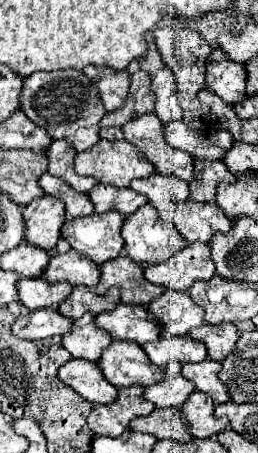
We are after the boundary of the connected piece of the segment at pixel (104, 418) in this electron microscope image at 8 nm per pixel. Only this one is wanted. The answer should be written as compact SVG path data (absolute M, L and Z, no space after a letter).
M127 386L119 390L115 402L93 406L87 422L95 436L119 436L129 428L133 418L151 414L153 408L153 402L143 398L141 386Z

